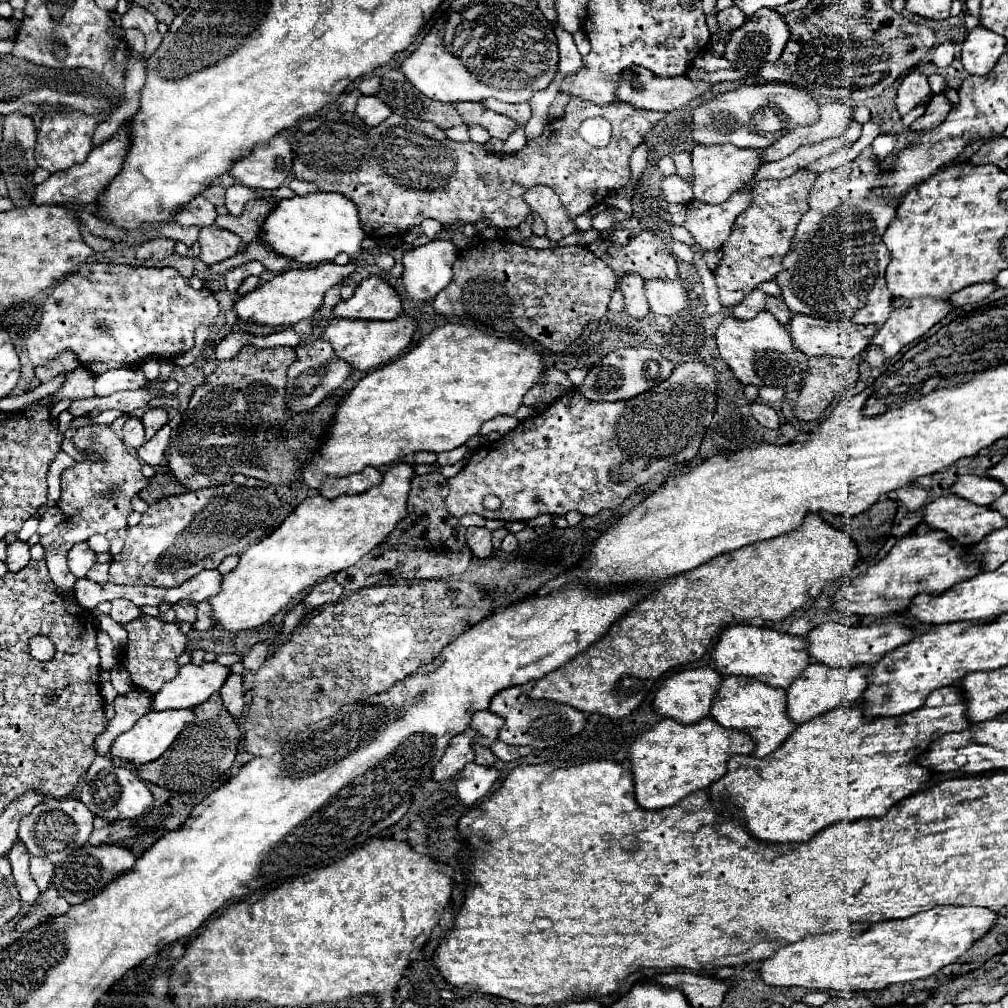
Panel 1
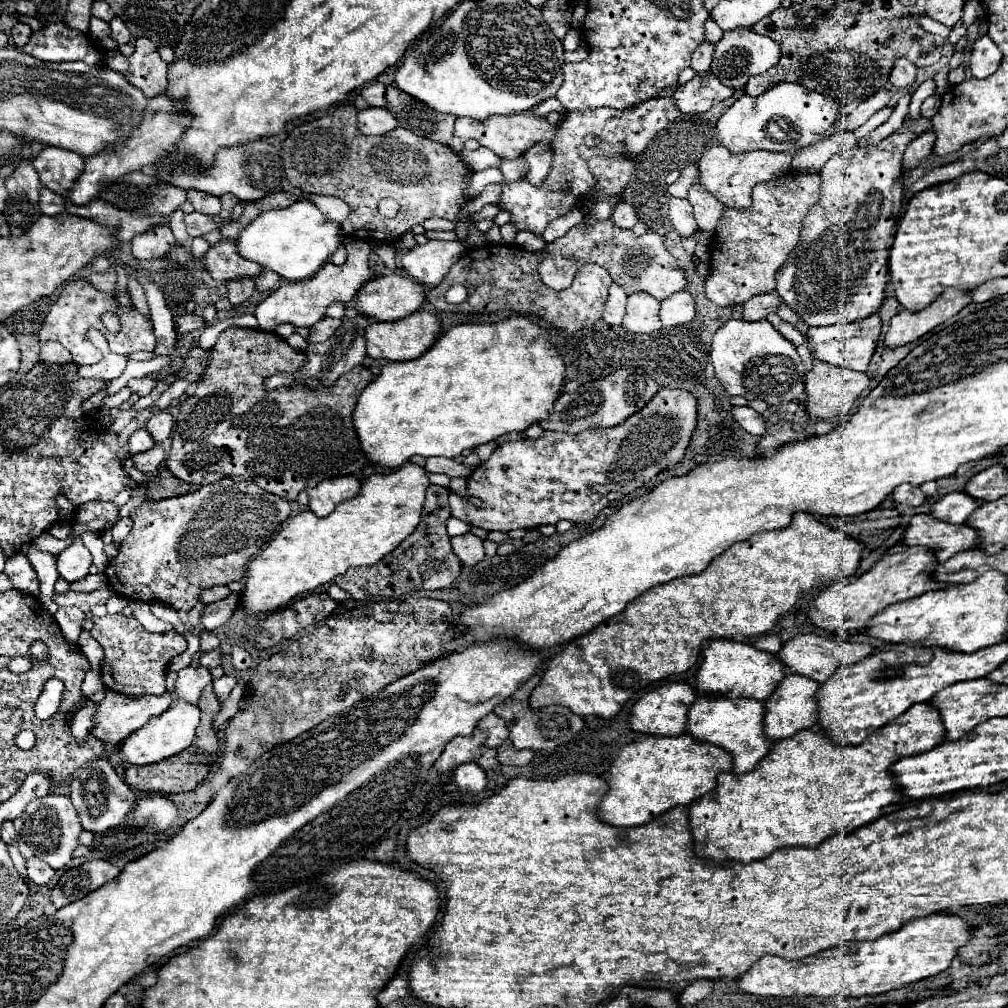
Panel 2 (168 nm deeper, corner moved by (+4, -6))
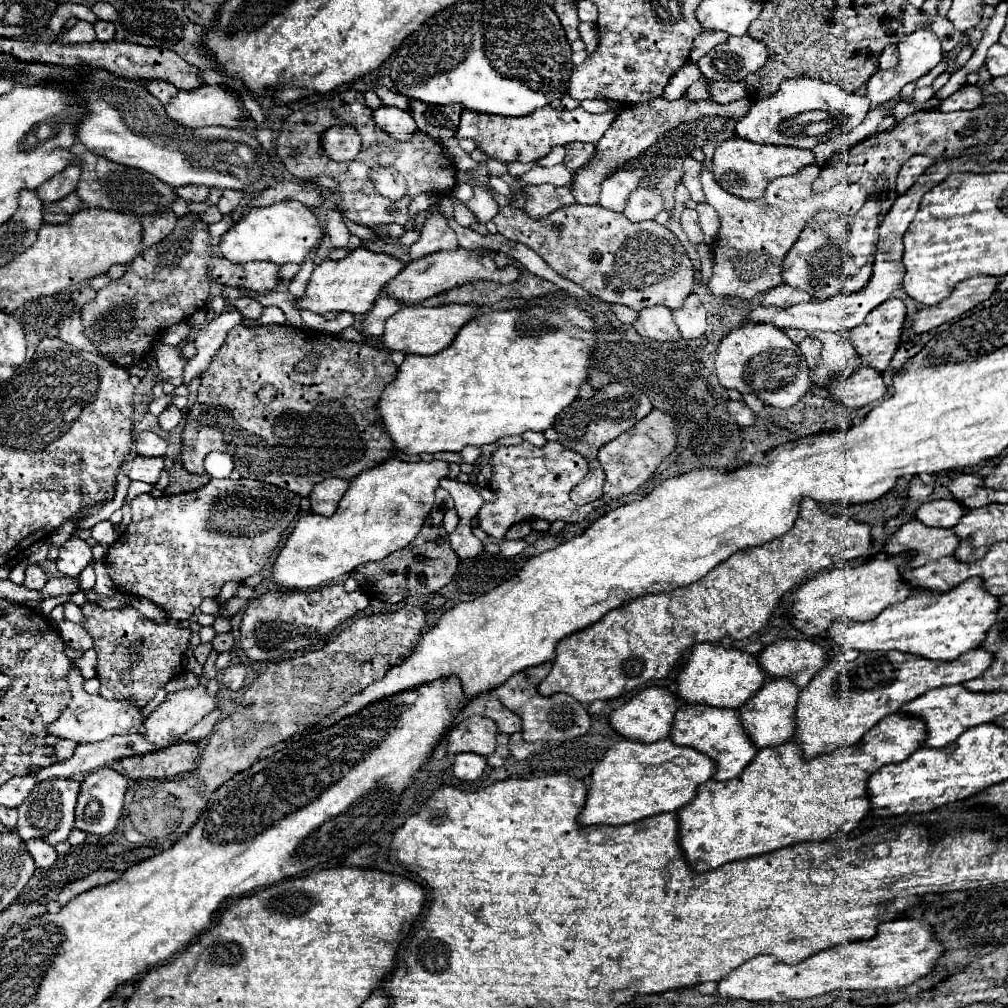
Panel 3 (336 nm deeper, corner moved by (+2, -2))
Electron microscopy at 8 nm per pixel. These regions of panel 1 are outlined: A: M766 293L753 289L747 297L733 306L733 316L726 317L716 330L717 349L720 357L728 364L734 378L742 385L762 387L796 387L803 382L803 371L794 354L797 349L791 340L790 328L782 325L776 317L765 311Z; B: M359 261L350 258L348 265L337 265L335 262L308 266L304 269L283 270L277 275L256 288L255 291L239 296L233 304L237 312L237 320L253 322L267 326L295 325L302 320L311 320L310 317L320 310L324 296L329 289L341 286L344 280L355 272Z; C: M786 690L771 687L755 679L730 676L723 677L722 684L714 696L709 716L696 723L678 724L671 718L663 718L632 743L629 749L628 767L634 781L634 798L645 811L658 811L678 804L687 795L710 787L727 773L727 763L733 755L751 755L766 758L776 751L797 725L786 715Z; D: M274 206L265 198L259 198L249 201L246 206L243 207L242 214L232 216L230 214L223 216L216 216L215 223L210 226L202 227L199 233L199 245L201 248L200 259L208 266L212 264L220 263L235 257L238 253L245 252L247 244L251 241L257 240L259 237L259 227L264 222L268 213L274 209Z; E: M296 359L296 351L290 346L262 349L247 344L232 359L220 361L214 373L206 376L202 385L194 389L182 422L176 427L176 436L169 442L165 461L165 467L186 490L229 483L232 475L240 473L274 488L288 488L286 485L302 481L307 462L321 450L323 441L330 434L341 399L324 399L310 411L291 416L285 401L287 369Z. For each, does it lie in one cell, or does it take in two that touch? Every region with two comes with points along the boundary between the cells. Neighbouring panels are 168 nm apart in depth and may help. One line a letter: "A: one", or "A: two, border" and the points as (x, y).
A: two, border (764, 310), (748, 319), (732, 316)
B: one
C: two, border (708, 716), (726, 728), (743, 730), (754, 743), (751, 754)
D: two, border (215, 223), (230, 230), (243, 242), (247, 243)
E: one

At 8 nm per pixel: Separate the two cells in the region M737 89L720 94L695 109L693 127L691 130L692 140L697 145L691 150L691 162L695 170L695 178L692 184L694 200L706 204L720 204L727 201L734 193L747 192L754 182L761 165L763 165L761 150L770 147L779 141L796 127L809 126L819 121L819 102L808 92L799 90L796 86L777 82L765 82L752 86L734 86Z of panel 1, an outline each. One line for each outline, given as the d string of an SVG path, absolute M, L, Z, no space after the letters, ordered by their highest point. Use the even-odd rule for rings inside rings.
M765 82L734 87L737 89L732 91L732 88L728 88L727 92L707 102L701 102L695 109L691 136L697 144L729 143L740 148L763 150L796 127L809 126L819 121L819 102L796 86Z
M729 143L697 144L691 150L691 162L695 170L695 178L691 186L694 200L706 204L724 203L734 193L747 192L763 165L761 150L740 148Z

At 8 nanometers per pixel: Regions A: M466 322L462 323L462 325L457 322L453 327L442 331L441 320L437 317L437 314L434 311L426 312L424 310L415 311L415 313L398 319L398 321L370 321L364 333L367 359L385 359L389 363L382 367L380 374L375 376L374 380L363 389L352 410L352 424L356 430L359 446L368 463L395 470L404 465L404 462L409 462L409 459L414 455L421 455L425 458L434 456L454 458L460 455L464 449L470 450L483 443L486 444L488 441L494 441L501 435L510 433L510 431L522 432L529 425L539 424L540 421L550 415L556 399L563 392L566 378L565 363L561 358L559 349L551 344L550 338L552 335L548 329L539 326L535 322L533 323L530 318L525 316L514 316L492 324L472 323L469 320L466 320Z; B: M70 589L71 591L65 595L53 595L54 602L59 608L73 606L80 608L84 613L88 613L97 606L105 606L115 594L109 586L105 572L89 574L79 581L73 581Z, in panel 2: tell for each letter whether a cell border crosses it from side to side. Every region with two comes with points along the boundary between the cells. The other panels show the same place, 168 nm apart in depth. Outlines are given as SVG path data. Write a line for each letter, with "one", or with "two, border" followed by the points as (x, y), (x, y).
A: two, border (442, 331), (430, 346), (416, 358), (389, 362)
B: two, border (109, 587), (99, 587), (96, 590), (89, 591), (71, 591)

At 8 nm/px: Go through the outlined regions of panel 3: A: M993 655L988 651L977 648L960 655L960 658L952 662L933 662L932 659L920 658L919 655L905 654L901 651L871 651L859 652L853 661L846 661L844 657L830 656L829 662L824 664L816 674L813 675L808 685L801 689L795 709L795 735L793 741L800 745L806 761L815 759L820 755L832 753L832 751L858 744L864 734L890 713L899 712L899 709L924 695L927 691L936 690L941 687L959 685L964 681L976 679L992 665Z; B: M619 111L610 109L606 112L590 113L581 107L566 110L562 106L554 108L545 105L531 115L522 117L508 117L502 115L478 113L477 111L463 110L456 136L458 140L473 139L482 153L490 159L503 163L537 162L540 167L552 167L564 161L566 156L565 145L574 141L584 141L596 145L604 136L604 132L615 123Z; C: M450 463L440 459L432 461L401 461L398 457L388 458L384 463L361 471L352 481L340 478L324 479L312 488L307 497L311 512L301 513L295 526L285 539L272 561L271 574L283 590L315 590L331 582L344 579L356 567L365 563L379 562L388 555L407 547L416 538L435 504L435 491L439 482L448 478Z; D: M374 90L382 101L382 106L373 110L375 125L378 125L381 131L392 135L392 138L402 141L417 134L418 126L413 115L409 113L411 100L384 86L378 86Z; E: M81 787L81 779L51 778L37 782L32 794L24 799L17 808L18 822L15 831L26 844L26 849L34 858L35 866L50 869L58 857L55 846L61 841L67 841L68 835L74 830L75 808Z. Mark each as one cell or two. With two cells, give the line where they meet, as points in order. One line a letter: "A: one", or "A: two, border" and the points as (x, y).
A: one
B: two, border (563, 146), (554, 146), (536, 161)
C: two, border (349, 482), (343, 495), (337, 502), (335, 510), (329, 516), (311, 512)
D: two, border (382, 106), (397, 106), (408, 111)
E: two, border (25, 842), (29, 838), (44, 838), (54, 846)

